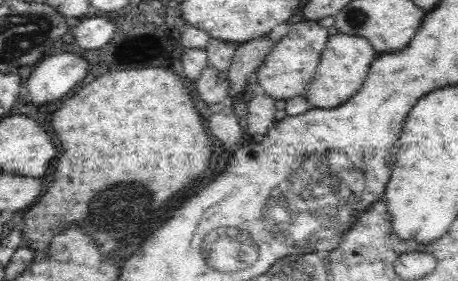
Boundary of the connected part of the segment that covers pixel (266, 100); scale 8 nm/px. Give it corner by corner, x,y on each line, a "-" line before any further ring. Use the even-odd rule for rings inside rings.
258,90
248,99
247,130
249,134
266,135
276,123
275,99

